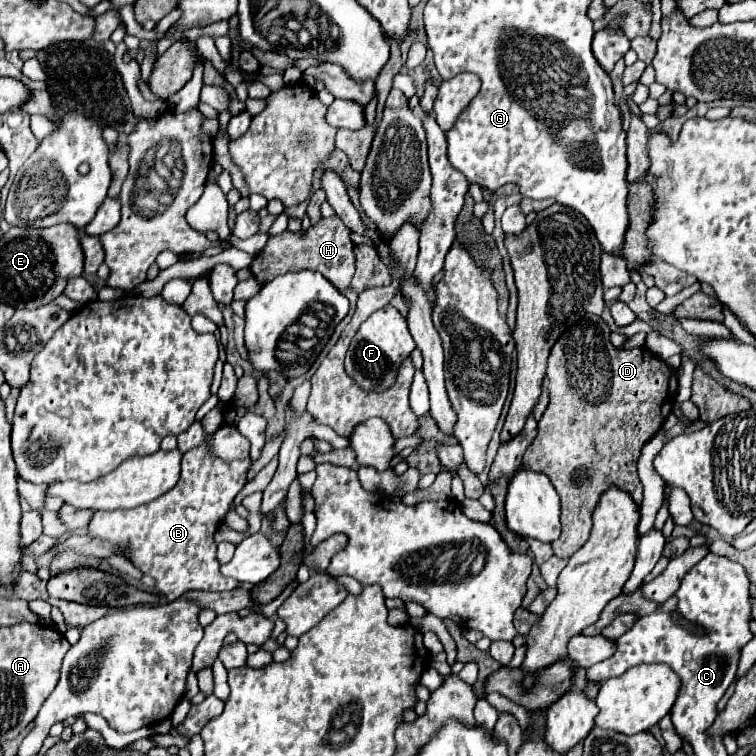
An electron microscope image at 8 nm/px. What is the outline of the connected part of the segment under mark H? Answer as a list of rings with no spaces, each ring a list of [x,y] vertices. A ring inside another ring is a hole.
[[[322,218],[318,224],[310,226],[306,232],[282,232],[278,236],[270,236],[266,246],[254,256],[250,272],[260,282],[266,284],[278,274],[298,272],[298,270],[318,270],[328,278],[340,292],[346,292],[352,276],[356,272],[356,258],[354,258],[354,242],[350,240],[352,230],[338,218]]]

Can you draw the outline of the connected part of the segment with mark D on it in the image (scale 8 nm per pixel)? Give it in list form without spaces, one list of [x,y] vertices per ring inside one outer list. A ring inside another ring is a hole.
[[[586,314],[574,326],[570,326],[552,346],[546,376],[550,380],[548,398],[550,404],[538,422],[538,436],[524,454],[524,464],[534,470],[542,470],[558,490],[562,504],[562,534],[552,542],[552,550],[558,558],[570,558],[588,540],[592,528],[592,510],[606,486],[616,484],[642,502],[642,482],[636,472],[642,446],[660,430],[662,422],[672,410],[672,400],[678,388],[678,378],[664,360],[650,354],[646,348],[618,350],[610,342],[608,324],[594,314]]]

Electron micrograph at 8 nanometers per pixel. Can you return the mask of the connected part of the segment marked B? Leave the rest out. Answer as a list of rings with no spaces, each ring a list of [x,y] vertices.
[[[206,448],[188,450],[182,456],[182,476],[172,490],[168,490],[158,500],[152,500],[152,502],[132,508],[132,510],[114,510],[114,512],[98,510],[98,512],[94,512],[92,520],[88,522],[88,536],[100,538],[118,550],[124,550],[122,554],[126,554],[128,560],[142,574],[148,574],[156,580],[156,590],[162,592],[168,598],[168,602],[180,598],[184,592],[190,592],[190,590],[218,592],[234,590],[238,586],[238,582],[234,578],[224,578],[218,572],[220,562],[216,560],[214,532],[218,530],[226,512],[230,510],[234,496],[246,484],[248,466],[250,466],[250,460],[234,460],[234,462],[214,460],[210,456],[210,452],[206,452]]]

